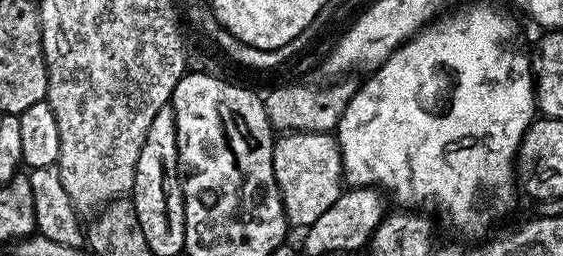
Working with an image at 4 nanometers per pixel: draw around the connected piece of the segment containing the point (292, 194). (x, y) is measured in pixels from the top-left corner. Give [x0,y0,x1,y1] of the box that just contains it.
[273,133,345,227]

